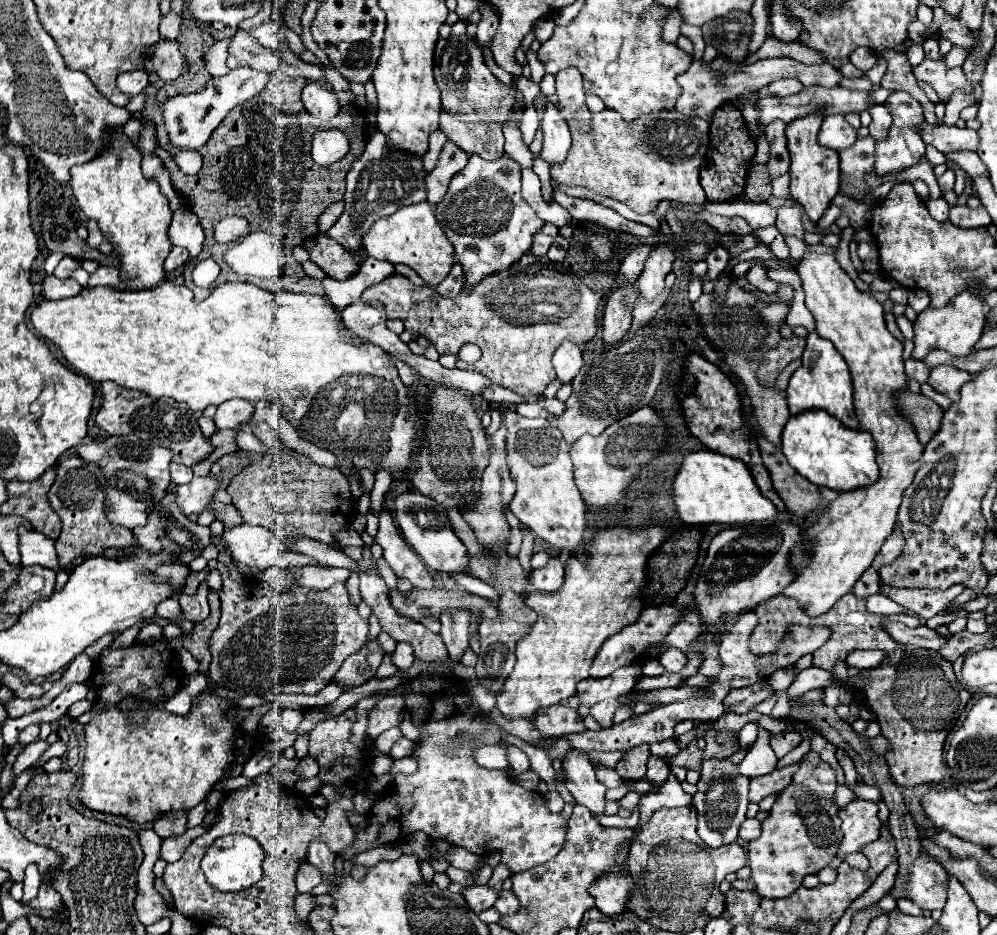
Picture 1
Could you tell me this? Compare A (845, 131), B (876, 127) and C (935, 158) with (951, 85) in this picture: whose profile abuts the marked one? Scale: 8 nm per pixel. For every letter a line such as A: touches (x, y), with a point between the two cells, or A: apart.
A: apart
B: apart
C: apart

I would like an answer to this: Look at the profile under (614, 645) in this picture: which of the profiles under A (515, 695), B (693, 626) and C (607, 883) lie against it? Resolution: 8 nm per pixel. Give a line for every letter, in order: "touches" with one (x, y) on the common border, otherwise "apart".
A: touches (609, 637)
B: touches (673, 625)
C: apart

